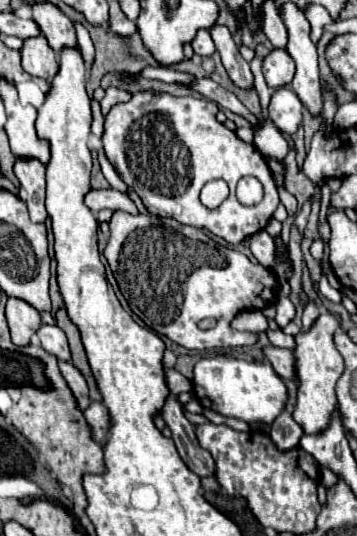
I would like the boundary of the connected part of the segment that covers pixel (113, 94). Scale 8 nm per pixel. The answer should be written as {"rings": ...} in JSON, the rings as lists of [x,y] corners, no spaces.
{"rings":[[[108,88],[106,90],[106,96],[100,100],[100,110],[106,116],[112,110],[112,106],[116,106],[120,102],[128,102],[128,100],[130,100],[130,94],[128,92],[124,92],[120,88]]]}

